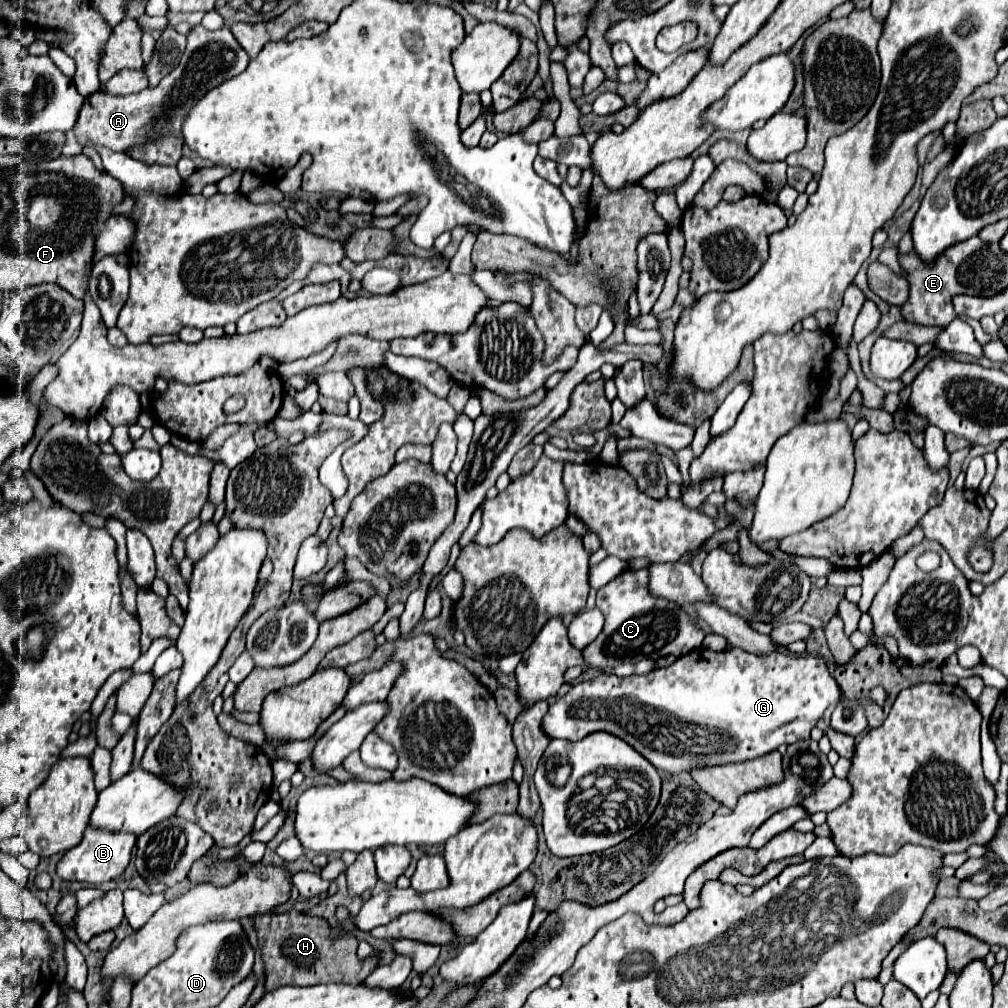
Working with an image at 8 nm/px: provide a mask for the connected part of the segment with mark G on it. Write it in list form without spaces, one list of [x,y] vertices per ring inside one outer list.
[[[734,647],[732,651],[720,651],[714,653],[710,649],[694,649],[692,653],[678,657],[674,665],[664,667],[664,669],[654,669],[646,675],[630,675],[630,677],[616,677],[616,675],[596,675],[590,681],[582,681],[578,685],[574,685],[564,697],[560,697],[556,703],[550,705],[548,713],[542,719],[542,731],[544,735],[548,735],[550,739],[566,739],[566,741],[580,741],[590,733],[596,731],[606,731],[612,733],[620,739],[624,739],[630,747],[634,747],[642,757],[646,757],[656,769],[662,769],[666,773],[686,773],[694,767],[714,767],[714,765],[726,765],[726,763],[740,763],[740,761],[750,761],[756,757],[762,757],[770,751],[774,751],[780,745],[790,745],[802,739],[810,737],[812,727],[816,725],[816,721],[824,715],[824,711],[828,709],[830,703],[838,703],[840,701],[840,687],[836,683],[836,679],[830,675],[826,663],[822,657],[814,657],[814,655],[784,655],[784,653],[768,653],[768,655],[754,655],[754,653],[746,653],[738,647]]]

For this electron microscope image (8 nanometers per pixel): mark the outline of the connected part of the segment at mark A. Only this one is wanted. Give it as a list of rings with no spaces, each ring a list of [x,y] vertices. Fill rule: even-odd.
[[[196,25],[192,33],[188,35],[188,45],[178,67],[172,69],[158,83],[158,87],[148,87],[142,93],[124,95],[124,97],[108,95],[102,91],[90,95],[82,105],[74,133],[82,145],[92,141],[112,151],[126,151],[138,143],[148,141],[150,137],[154,139],[158,137],[160,129],[166,133],[170,131],[178,133],[180,123],[190,111],[190,107],[198,99],[202,99],[210,89],[232,79],[234,75],[240,75],[248,67],[248,63],[250,63],[248,53],[240,47],[240,43],[234,39],[228,27],[218,29],[218,33],[210,33],[202,25]],[[174,103],[178,105],[176,109],[172,109]],[[160,117],[162,117],[164,127],[160,125]]]

